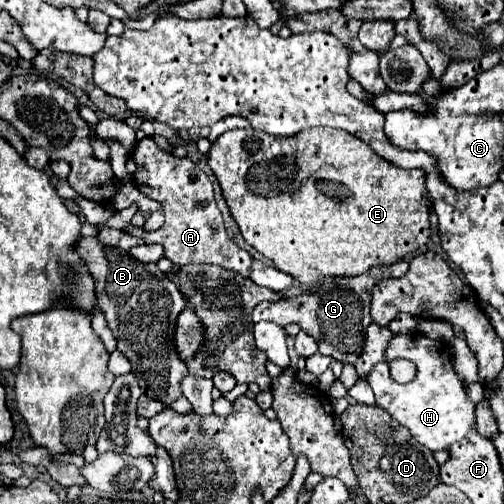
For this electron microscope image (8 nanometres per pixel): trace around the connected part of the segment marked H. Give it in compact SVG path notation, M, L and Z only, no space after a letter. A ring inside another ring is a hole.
M395 335L385 351L385 361L371 369L367 383L373 387L377 405L405 425L411 435L431 451L447 449L451 443L461 441L475 427L475 403L467 397L465 383L457 377L451 365L451 349L443 341L423 335ZM393 359L413 361L417 367L415 379L403 385L393 381L387 365Z

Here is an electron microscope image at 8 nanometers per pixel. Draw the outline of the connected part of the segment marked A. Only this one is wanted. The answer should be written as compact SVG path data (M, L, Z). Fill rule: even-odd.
M145 137L139 141L131 157L137 163L135 171L135 185L141 193L147 197L159 201L163 205L163 215L165 215L165 225L159 231L141 231L139 227L129 227L129 235L143 237L147 243L159 243L165 247L165 257L173 261L175 265L221 265L231 271L241 273L243 277L249 277L249 267L251 267L251 255L237 247L229 237L223 227L221 211L217 209L215 197L213 197L213 185L207 179L207 175L187 157L179 159L173 153L161 151L151 137Z

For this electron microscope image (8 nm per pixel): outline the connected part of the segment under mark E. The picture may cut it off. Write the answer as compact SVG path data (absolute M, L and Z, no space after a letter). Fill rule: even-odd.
M253 127L247 129L231 129L227 133L223 133L213 145L211 151L207 155L207 163L213 169L213 173L217 175L217 181L223 189L223 197L231 209L233 219L237 221L243 239L253 245L261 255L265 255L267 259L271 259L275 263L275 267L283 273L289 273L293 279L301 281L301 283L317 283L323 277L355 277L363 271L367 271L373 265L389 265L399 261L401 257L413 253L419 247L425 247L427 239L429 239L429 199L427 199L427 191L425 191L425 175L419 169L401 169L395 167L391 163L387 163L383 157L379 157L367 143L363 143L361 139L353 137L347 131L331 131L325 127L313 127L307 131L301 131L299 135L291 137L291 139L275 139L273 135L267 135L265 131L255 131Z

